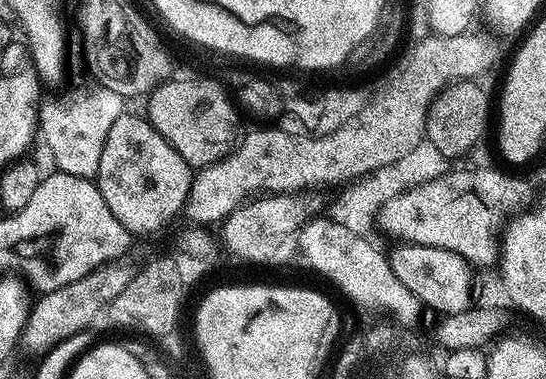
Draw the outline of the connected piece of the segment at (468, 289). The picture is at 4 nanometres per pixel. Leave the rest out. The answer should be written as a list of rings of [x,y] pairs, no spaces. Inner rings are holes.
[[[406,243],[394,247],[397,248],[393,252],[390,250],[387,258],[395,277],[403,281],[403,285],[421,300],[428,310],[430,307],[431,310],[438,311],[438,316],[441,317],[469,310],[474,302],[475,271],[466,259],[459,257],[459,253],[438,247],[424,247],[418,243]]]

